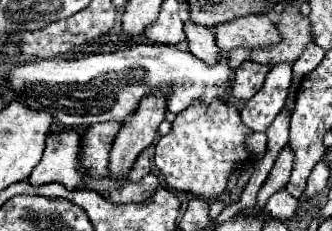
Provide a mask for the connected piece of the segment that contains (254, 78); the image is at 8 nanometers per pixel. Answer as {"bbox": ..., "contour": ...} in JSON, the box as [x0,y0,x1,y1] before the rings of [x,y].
{"bbox":[232,61,270,101],"contour":[[[244,61],[236,69],[232,95],[236,99],[242,99],[242,101],[252,99],[260,91],[260,87],[264,83],[264,75],[268,73],[268,69],[270,69],[270,65],[258,65],[256,61]]]}

